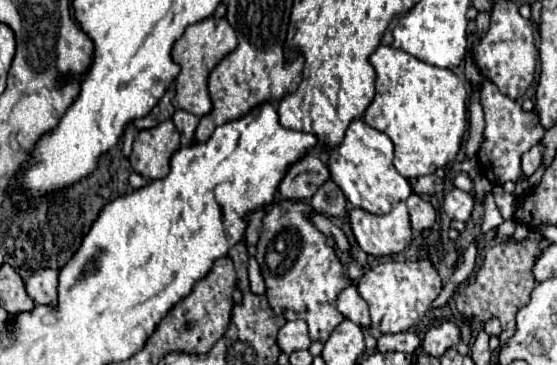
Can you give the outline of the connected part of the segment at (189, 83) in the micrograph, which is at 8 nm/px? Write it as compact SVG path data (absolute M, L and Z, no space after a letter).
M209 17L201 23L195 23L195 25L187 27L185 35L175 43L173 55L171 55L173 61L181 67L181 73L175 79L177 95L173 99L173 107L189 111L197 117L209 115L211 99L207 95L207 77L209 77L211 69L219 63L219 59L221 59L219 55L227 55L235 47L237 47L237 37L235 37L235 31L231 29L231 25L227 23L227 19Z

